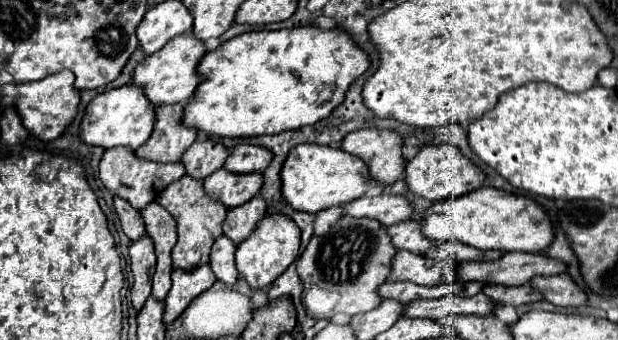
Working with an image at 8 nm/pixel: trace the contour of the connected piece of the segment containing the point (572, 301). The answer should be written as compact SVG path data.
M568 273L538 275L530 279L528 285L534 287L538 293L542 291L546 301L560 305L560 307L578 307L586 303L586 295L578 289L578 285L570 279Z

